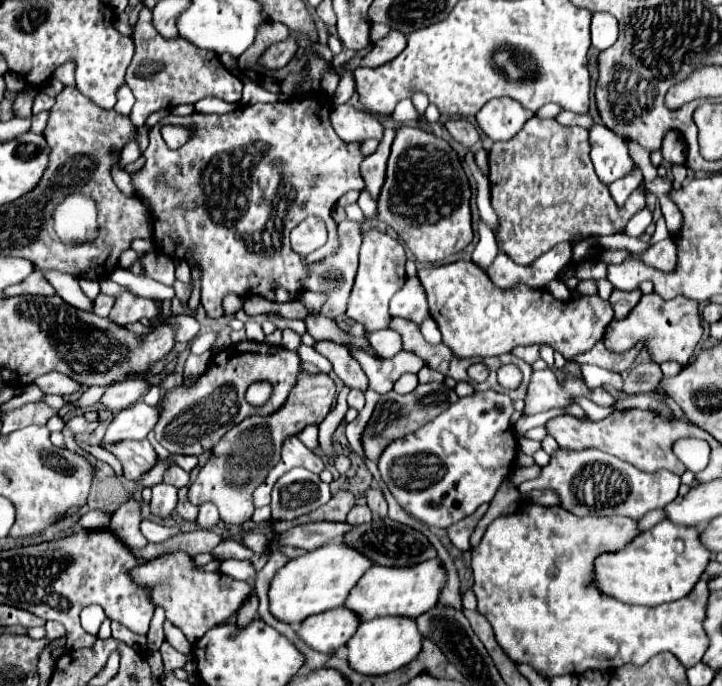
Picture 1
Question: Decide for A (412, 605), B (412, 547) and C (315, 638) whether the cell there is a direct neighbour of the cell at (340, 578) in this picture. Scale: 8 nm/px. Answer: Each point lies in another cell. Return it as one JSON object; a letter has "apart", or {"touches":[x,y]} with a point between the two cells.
{"A":{"touches":[356,584]},"B":{"touches":[359,551]},"C":{"touches":[319,612]}}

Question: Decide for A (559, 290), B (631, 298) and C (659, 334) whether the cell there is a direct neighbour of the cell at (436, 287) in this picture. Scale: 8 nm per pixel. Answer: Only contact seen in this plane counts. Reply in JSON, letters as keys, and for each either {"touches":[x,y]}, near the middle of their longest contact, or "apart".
{"A":{"touches":[554,296]},"B":{"touches":[612,308]},"C":{"touches":[606,328]}}

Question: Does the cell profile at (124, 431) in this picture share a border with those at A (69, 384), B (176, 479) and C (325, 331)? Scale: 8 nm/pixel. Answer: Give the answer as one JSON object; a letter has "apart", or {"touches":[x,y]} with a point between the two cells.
{"A":"apart","B":"apart","C":"apart"}

